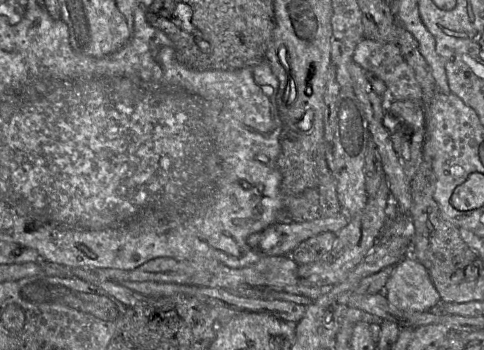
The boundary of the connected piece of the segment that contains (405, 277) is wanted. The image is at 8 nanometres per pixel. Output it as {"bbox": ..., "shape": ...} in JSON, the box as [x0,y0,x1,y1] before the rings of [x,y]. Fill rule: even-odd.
{"bbox":[384,255,441,311],"shape":[[[412,255],[395,266],[384,294],[393,306],[404,311],[431,311],[441,301],[427,269]]]}

